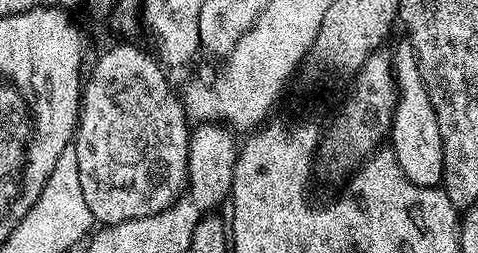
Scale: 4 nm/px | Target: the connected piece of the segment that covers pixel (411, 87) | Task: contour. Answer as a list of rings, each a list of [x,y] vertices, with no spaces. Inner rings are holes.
[[[410,41],[402,42],[396,45],[391,55],[391,66],[399,88],[399,100],[395,103],[395,112],[391,118],[389,150],[395,154],[397,165],[401,165],[405,177],[409,177],[413,185],[439,187],[443,182],[443,146],[441,129],[437,125],[437,113],[433,109],[433,101],[429,101],[417,53]]]

